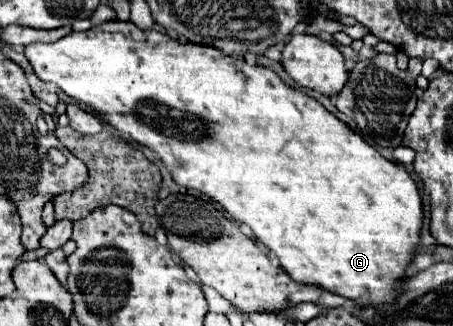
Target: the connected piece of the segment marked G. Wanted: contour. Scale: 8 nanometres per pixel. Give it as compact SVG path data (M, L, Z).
M120 19L106 21L102 25L92 27L90 31L70 33L54 43L26 45L24 55L28 57L34 73L42 81L54 83L66 95L88 105L90 109L94 109L94 113L102 115L118 133L128 135L132 141L156 151L178 185L192 187L192 189L208 195L210 199L218 201L230 213L230 217L234 221L246 223L254 231L254 235L280 259L280 265L286 269L286 273L294 281L314 283L326 291L332 291L332 293L338 293L342 297L356 301L356 305L392 303L396 299L396 295L400 291L398 281L404 277L404 269L410 263L410 259L414 257L414 247L420 239L422 199L420 199L416 183L412 181L412 177L406 173L404 167L384 159L374 147L370 147L346 123L342 123L338 117L334 117L330 111L326 111L322 103L318 103L314 97L286 85L272 69L246 63L246 73L244 73L238 57L224 55L216 47L204 47L204 45L194 45L194 43L182 45L166 33L160 33L156 29L142 31L132 21L120 21Z

